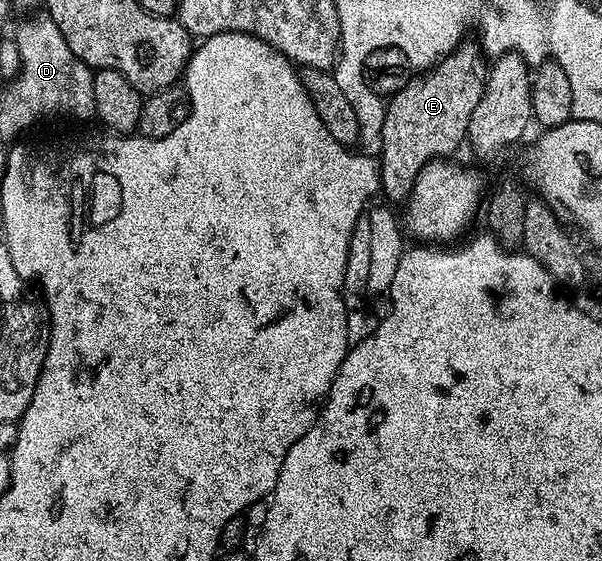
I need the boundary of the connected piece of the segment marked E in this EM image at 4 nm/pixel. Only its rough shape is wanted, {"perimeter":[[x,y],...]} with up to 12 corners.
{"perimeter":[[463,41],[382,118],[381,193],[405,203],[467,141],[488,58]]}

